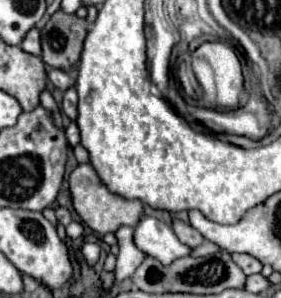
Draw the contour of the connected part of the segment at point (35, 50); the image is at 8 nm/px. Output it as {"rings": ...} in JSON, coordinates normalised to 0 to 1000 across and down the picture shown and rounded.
{"rings":[[[107,97],[107,104],[93,111],[93,124],[78,131],[71,158],[78,158],[93,178],[107,178],[107,185],[142,191],[142,178],[149,178],[149,164],[142,164],[142,104],[135,104],[135,97]]]}

